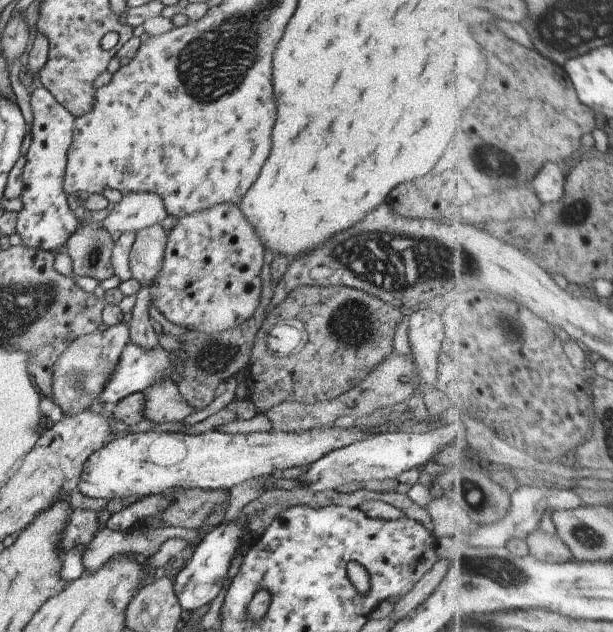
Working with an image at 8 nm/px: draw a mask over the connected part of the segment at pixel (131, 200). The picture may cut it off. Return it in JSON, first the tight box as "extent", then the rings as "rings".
{"extent":[99,190,168,234],"rings":[[[132,190],[122,194],[122,199],[115,204],[113,210],[108,214],[107,218],[99,222],[110,234],[118,230],[118,232],[128,232],[142,230],[149,226],[159,226],[162,220],[168,216],[162,197],[152,192],[134,191]]]}

